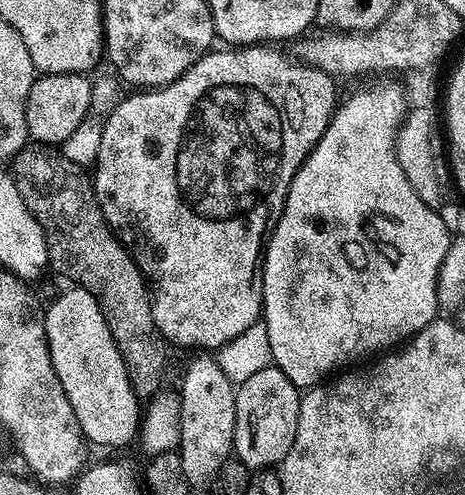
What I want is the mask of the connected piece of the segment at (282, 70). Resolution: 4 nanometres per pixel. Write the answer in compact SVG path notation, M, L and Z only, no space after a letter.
M230 45L226 51L218 51L219 49L211 49L206 52L202 58L198 59L193 65L185 71L176 81L172 81L166 87L155 87L153 89L142 89L137 93L130 93L127 99L122 99L110 111L110 116L106 119L106 124L102 127L102 136L98 139L98 168L92 171L92 182L94 184L94 195L98 198L98 207L104 213L104 217L108 221L108 225L113 229L119 241L130 250L130 256L134 258L143 275L146 277L146 282L152 292L150 300L150 308L152 309L152 317L154 324L158 327L158 332L161 333L167 344L178 347L198 347L194 349L217 349L223 347L225 343L232 342L236 337L240 337L240 333L247 331L252 324L259 322L262 313L262 266L266 260L266 247L270 243L272 233L276 229L276 225L280 221L280 213L284 209L284 201L288 189L292 185L292 177L300 169L302 162L310 155L310 150L318 144L320 137L328 129L330 118L334 116L334 108L340 102L340 94L338 95L338 87L335 76L328 72L321 71L315 67L306 66L305 62L298 61L294 64L292 60L285 59L284 56L270 45Z

